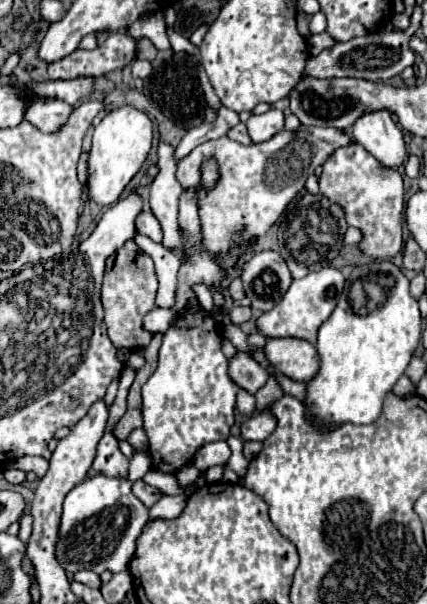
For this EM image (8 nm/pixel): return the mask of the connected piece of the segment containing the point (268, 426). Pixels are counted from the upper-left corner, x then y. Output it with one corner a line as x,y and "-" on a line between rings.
265,409
261,413
251,415
241,425
241,439
243,441
265,441
275,429
275,417

